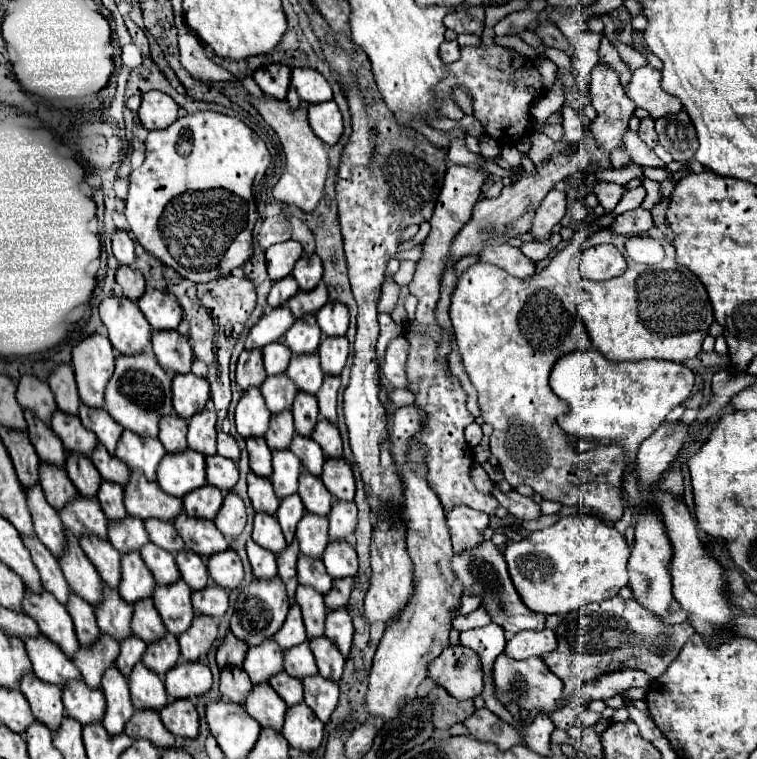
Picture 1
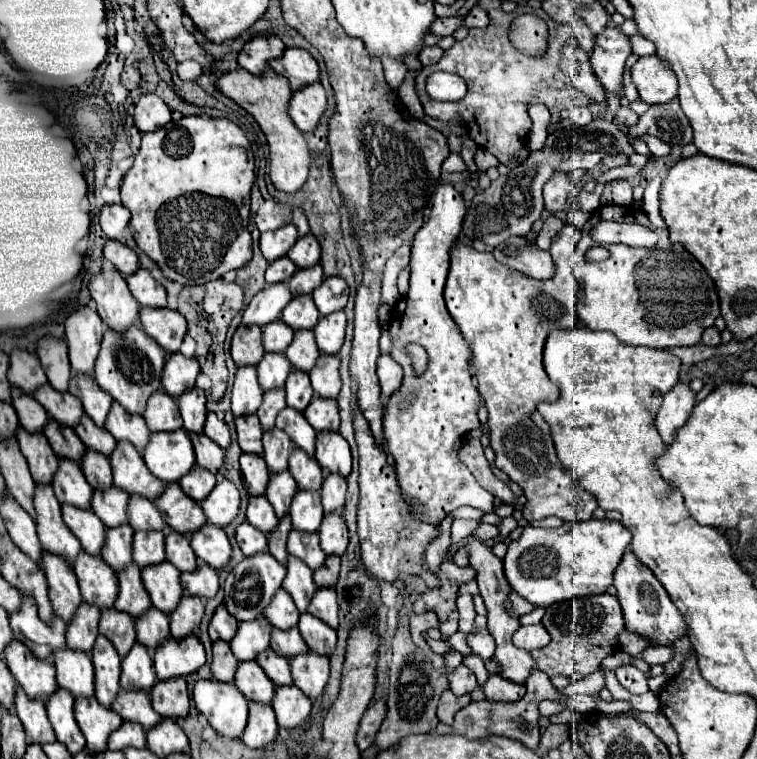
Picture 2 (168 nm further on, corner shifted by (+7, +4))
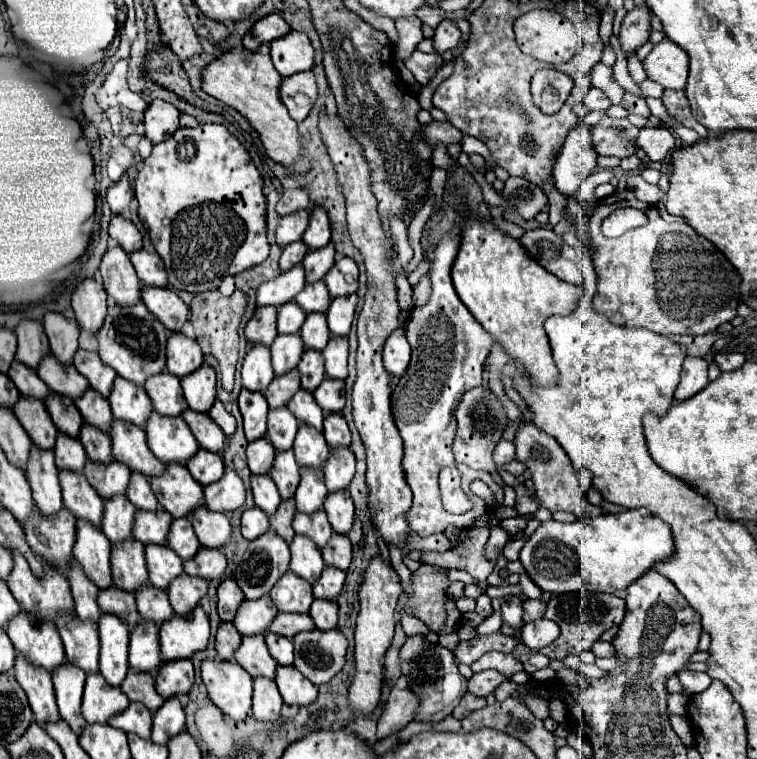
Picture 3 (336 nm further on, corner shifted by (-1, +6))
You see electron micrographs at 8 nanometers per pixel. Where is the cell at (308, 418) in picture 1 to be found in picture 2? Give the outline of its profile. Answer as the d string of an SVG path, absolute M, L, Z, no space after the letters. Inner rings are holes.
M292 369L290 377L286 379L286 403L296 411L304 411L312 401L312 395L314 391L308 373L298 373L296 369Z

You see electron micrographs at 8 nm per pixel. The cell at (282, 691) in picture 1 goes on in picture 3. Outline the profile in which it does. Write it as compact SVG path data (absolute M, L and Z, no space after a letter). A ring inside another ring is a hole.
M268 633L266 635L266 645L268 645L270 655L278 661L278 665L284 665L284 667L292 665L294 653L292 653L292 641L290 639L282 639L280 635Z

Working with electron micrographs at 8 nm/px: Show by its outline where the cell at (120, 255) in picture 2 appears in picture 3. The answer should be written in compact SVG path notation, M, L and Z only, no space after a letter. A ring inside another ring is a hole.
M114 215L112 221L110 221L110 237L112 237L128 255L142 249L142 235L140 235L140 231L134 227L132 221L128 221L128 219L120 217L120 215Z

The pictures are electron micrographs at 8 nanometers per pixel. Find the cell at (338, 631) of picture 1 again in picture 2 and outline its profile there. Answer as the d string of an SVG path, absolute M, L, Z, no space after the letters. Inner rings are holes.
M318 589L314 601L310 601L308 613L314 613L318 619L326 621L330 627L338 627L338 603L334 589Z

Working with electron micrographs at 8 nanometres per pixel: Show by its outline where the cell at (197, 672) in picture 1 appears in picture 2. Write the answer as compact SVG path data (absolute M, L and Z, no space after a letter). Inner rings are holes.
M196 635L186 637L186 641L174 641L172 637L166 637L166 641L162 641L154 653L154 669L162 681L172 677L186 677L198 671L204 661L204 647Z

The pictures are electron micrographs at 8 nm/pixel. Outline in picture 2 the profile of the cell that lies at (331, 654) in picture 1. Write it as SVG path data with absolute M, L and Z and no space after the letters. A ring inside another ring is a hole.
M302 613L298 629L300 629L304 641L308 643L308 647L314 649L316 653L330 655L334 651L336 631L330 629L330 625L326 625L324 621L318 621L318 617L314 617L310 613Z

